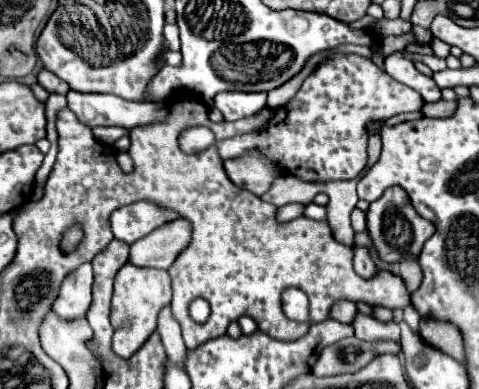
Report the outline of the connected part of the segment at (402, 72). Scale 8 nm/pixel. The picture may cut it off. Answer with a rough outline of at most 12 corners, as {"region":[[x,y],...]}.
{"region":[[400,53],[384,59],[392,79],[418,91],[424,101],[438,101],[440,89]]}

